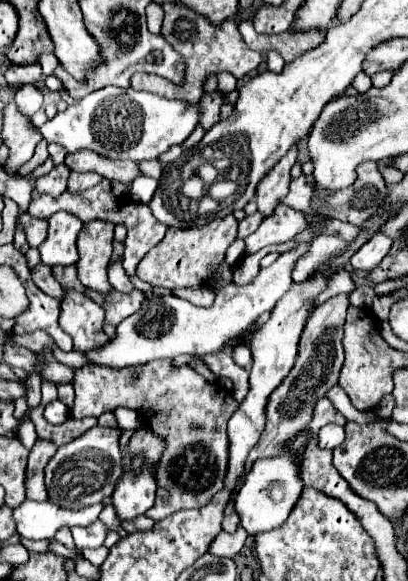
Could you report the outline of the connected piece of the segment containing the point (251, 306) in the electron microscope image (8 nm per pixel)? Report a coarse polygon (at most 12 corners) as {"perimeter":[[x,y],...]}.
{"perimeter":[[317,235],[227,285],[211,307],[151,295],[85,351],[101,367],[211,355],[239,341],[289,291],[291,269]]}

